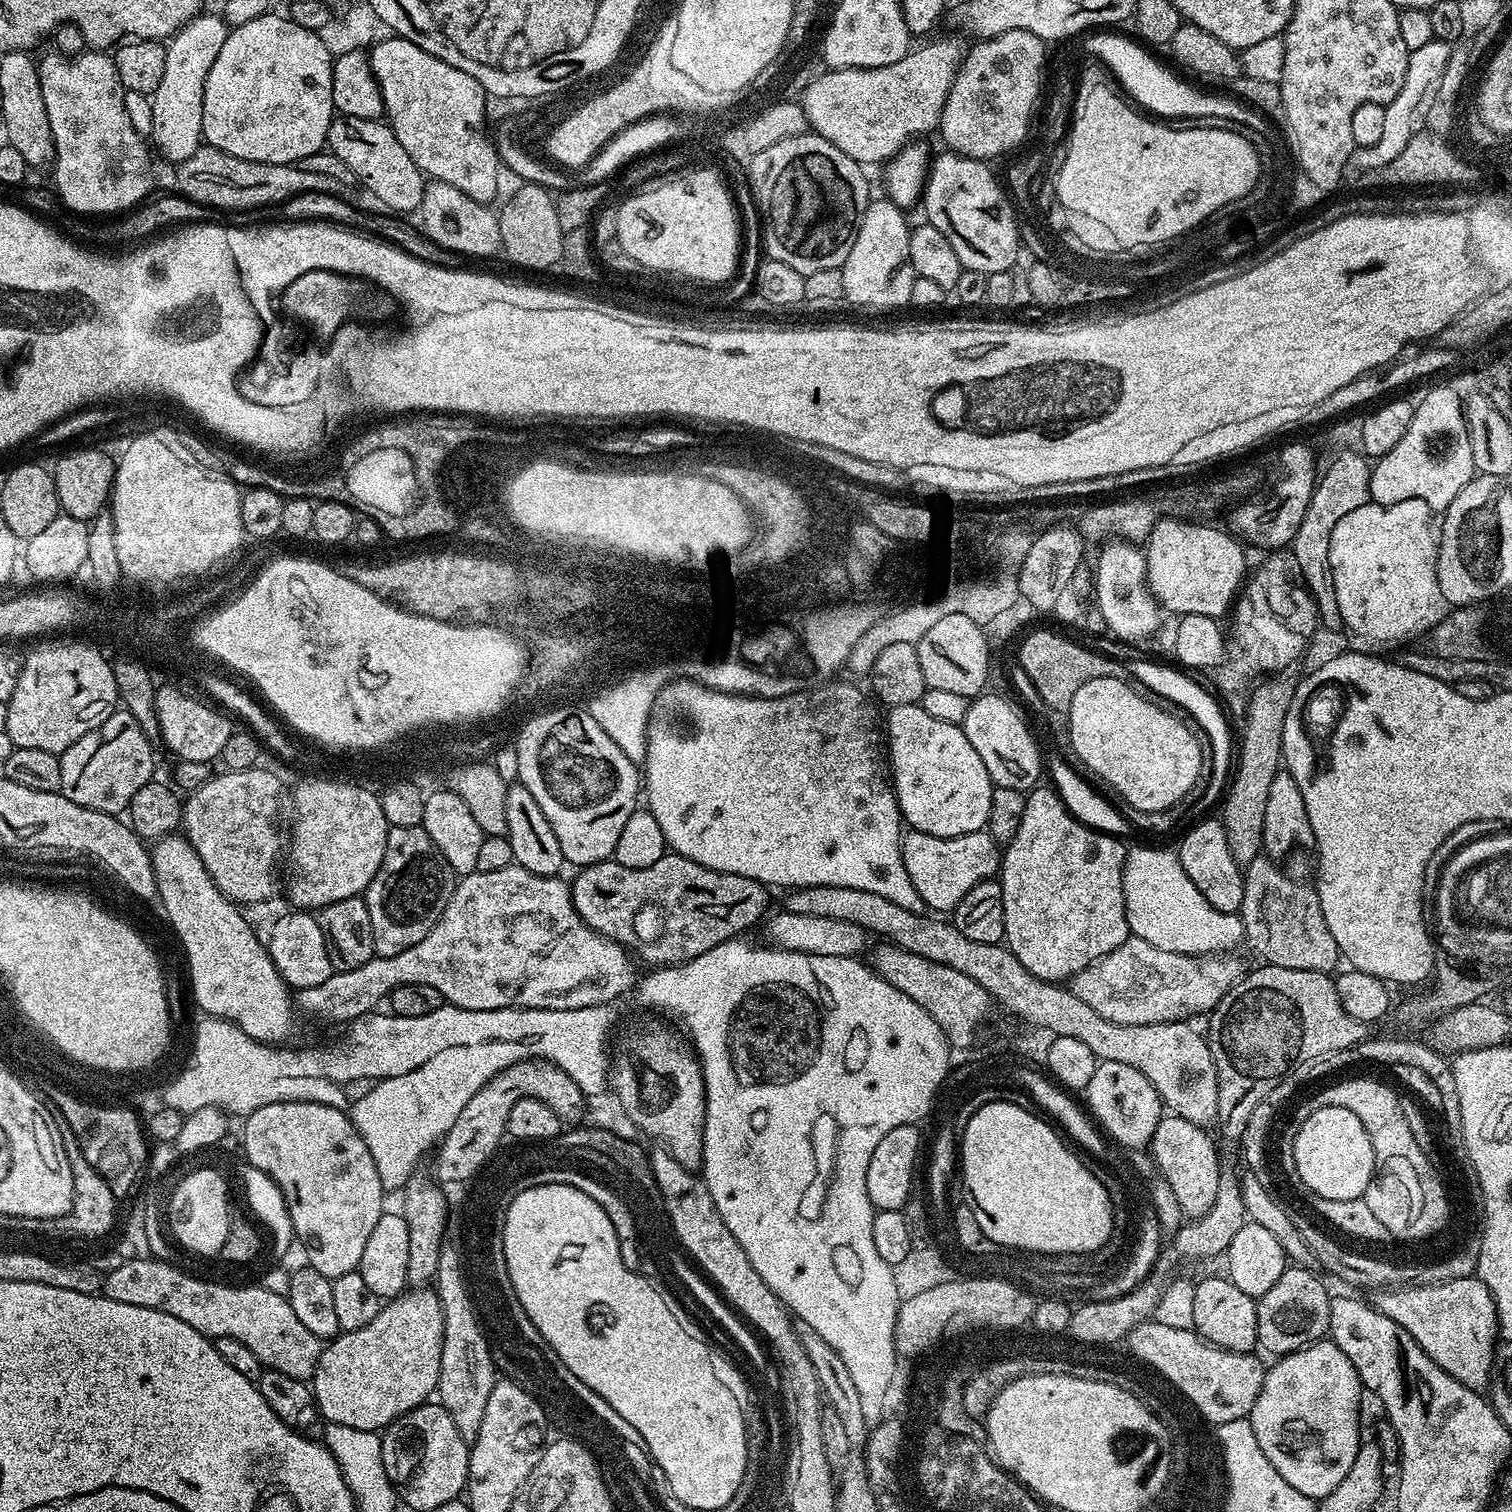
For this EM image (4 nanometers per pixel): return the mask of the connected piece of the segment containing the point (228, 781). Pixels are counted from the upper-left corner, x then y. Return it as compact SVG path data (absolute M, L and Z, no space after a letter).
M255 766L250 769L243 769L240 772L224 770L221 771L221 776L219 774L214 774L211 779L207 780L197 792L191 793L183 801L182 804L182 832L183 835L192 843L194 850L198 854L198 858L202 858L202 866L206 866L206 870L210 874L210 878L218 886L218 890L224 896L227 896L233 904L237 906L245 906L244 904L264 904L267 900L272 900L276 896L276 891L281 891L282 888L282 872L280 872L276 867L279 866L280 851L281 856L286 848L286 824L280 821L280 803L285 803L286 800L286 788L280 785L280 780L272 772L267 772L263 766Z

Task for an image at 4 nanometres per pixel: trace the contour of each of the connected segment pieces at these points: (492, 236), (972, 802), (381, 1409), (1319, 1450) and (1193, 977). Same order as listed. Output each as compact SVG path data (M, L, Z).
M429 179L424 185L422 202L418 209L418 224L434 242L451 251L460 252L465 258L492 256L501 251L500 217L490 209L488 204L479 204L474 198L462 194L458 186L450 186L450 182Z
M919 704L894 705L886 713L890 779L903 823L935 836L961 836L987 829L994 785L963 727L930 718Z
M412 1288L389 1299L370 1326L362 1330L341 1332L334 1340L323 1345L316 1373L310 1381L312 1395L316 1397L316 1409L328 1424L350 1426L354 1430L379 1433L394 1420L412 1412L436 1392L442 1362L442 1338L432 1336L432 1320L428 1320L428 1295L433 1289Z
M1331 1338L1318 1340L1315 1344L1307 1344L1304 1348L1299 1348L1297 1352L1289 1352L1287 1356L1279 1357L1275 1363L1273 1368L1269 1367L1265 1371L1262 1390L1250 1413L1254 1438L1258 1438L1258 1446L1262 1446L1262 1454L1270 1458L1270 1466L1274 1466L1274 1470L1278 1470L1278 1474L1282 1474L1282 1478L1286 1478L1286 1482L1294 1486L1294 1490L1313 1498L1325 1496L1330 1494L1330 1490L1334 1490L1334 1486L1338 1486L1338 1482L1342 1482L1342 1478L1346 1478L1346 1474L1350 1474L1350 1466L1354 1466L1354 1458L1358 1458L1358 1450L1362 1443L1362 1437L1360 1437L1360 1392L1362 1393L1360 1375L1358 1370L1354 1370L1350 1358L1346 1358L1346 1354L1338 1350L1338 1346Z
M1129 935L1118 950L1095 960L1086 970L1073 976L1070 987L1090 1010L1102 1014L1110 1022L1119 1024L1165 1024L1171 1020L1187 1021L1195 1012L1211 1013L1217 1002L1241 979L1240 964L1232 954L1213 954L1210 956L1187 956L1174 954L1170 950L1158 950L1142 938Z

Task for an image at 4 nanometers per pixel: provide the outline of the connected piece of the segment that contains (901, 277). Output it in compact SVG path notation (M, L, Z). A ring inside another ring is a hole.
M873 199L864 212L858 234L854 238L854 246L850 246L850 254L842 268L842 286L844 300L847 303L861 304L864 308L900 308L911 305L910 290L914 290L916 271L910 262L910 223L905 209L890 199Z

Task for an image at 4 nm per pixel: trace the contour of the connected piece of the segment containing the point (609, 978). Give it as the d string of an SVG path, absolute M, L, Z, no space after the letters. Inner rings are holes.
M515 862L502 870L469 872L467 876L459 877L446 910L442 910L442 918L438 918L438 922L432 927L430 934L426 934L426 938L422 938L422 942L418 942L418 946L410 946L410 950L402 950L402 954L394 954L393 956L373 955L370 962L366 962L362 966L354 966L354 970L346 970L345 972L333 971L332 976L326 978L326 982L321 982L318 986L299 989L294 996L295 1007L303 1015L305 1012L306 1015L313 1016L316 1020L325 1020L328 1024L341 1024L341 1026L344 1026L358 1019L359 1016L366 1015L367 1012L377 1011L399 984L434 986L434 990L438 990L438 994L442 994L445 1002L452 1004L455 1008L465 1008L466 1010L506 1010L507 1008L582 1010L586 1006L611 1005L613 1003L612 1000L618 999L623 992L628 992L631 988L633 991L634 985L638 980L636 968L632 965L631 958L628 957L629 949L623 944L618 944L616 941L598 934L593 928L586 926L586 922L582 922L578 910L574 910L572 905L572 889L567 883L563 884L562 881L563 879L555 876L530 874L530 870L521 868Z

